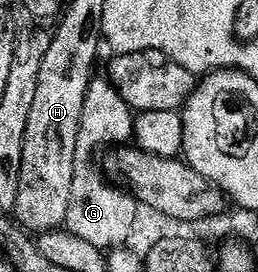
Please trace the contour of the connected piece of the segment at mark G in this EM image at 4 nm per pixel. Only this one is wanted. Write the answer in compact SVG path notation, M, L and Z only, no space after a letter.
M106 77L92 78L89 92L85 96L85 108L81 108L73 192L69 192L69 212L65 228L73 236L93 244L93 248L104 252L126 247L130 243L127 241L135 230L135 221L139 218L141 206L135 201L134 194L108 179L97 158L95 162L95 150L106 151L108 148L122 147L130 143L134 136L135 114L131 106L125 104L125 100L121 100L119 90Z

